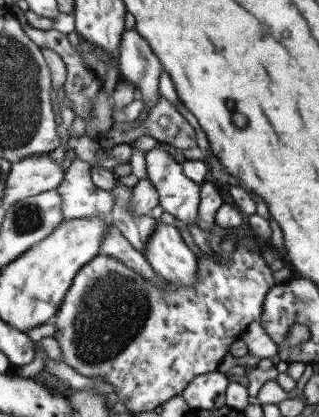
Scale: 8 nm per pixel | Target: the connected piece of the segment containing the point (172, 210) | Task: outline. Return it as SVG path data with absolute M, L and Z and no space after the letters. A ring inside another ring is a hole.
M161 144L145 152L145 174L147 180L155 187L158 194L158 205L161 206L165 218L181 220L185 226L199 226L197 222L197 205L199 205L199 187L182 173L182 166L163 149Z

